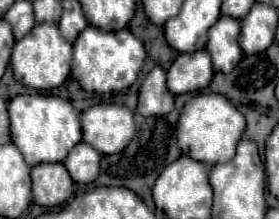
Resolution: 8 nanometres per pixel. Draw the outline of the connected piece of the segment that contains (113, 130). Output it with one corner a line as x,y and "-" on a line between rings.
94,105
82,111
82,141
102,155
120,153
134,137
132,111
124,105

